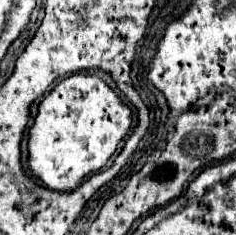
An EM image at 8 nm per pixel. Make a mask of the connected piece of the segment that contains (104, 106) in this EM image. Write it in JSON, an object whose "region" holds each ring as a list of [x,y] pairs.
{"region":[[[72,74],[56,84],[38,104],[38,114],[28,130],[28,168],[50,190],[70,192],[88,174],[100,172],[116,152],[118,142],[128,136],[132,110],[100,78]]]}

